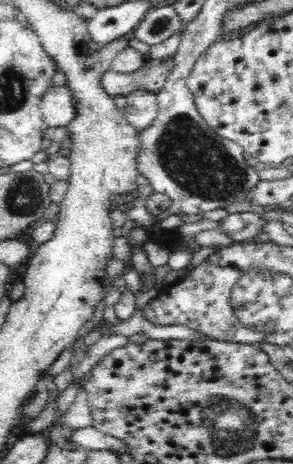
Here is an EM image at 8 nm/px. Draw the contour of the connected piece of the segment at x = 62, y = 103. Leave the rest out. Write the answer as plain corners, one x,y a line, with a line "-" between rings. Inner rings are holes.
51,86
41,101
42,120
48,127
67,127
77,117
73,95
64,86

